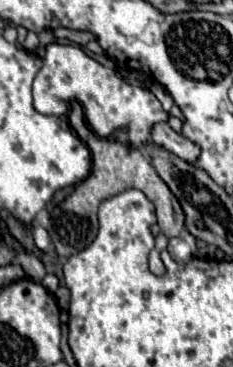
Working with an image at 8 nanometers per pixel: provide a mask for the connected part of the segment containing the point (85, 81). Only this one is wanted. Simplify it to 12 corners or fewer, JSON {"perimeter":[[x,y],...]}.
{"perimeter":[[49,44],[33,108],[63,116],[77,100],[95,134],[129,128],[133,146],[169,118],[81,46]]}

